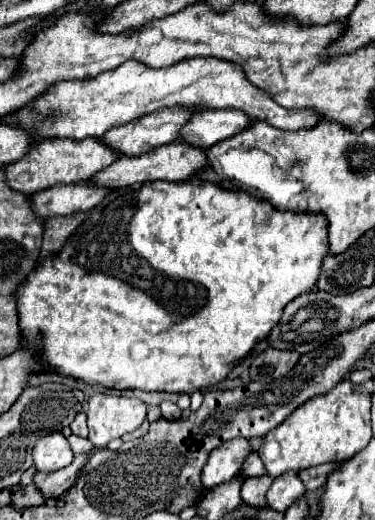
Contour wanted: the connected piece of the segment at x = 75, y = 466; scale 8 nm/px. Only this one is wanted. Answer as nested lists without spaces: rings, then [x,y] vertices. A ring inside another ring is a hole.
[[[78,455],[74,457],[74,461],[60,469],[60,471],[52,471],[52,473],[36,473],[32,479],[32,485],[36,485],[36,489],[40,489],[42,497],[46,499],[60,499],[76,481],[80,469],[84,467],[84,463],[88,461],[90,455]]]

